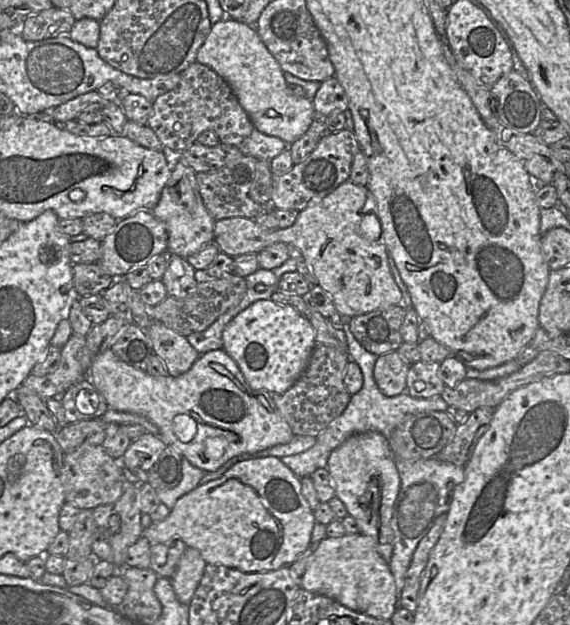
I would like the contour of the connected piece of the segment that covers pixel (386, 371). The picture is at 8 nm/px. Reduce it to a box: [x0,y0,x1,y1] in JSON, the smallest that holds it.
[374,351,410,397]

